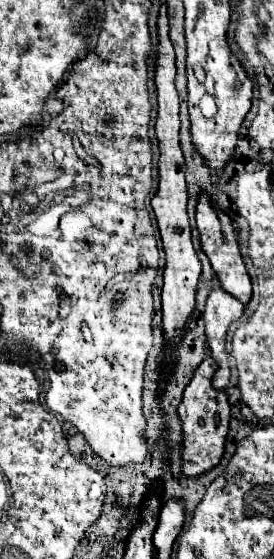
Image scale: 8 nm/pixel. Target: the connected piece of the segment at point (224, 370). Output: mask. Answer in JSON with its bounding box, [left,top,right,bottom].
[205,283,243,389]

